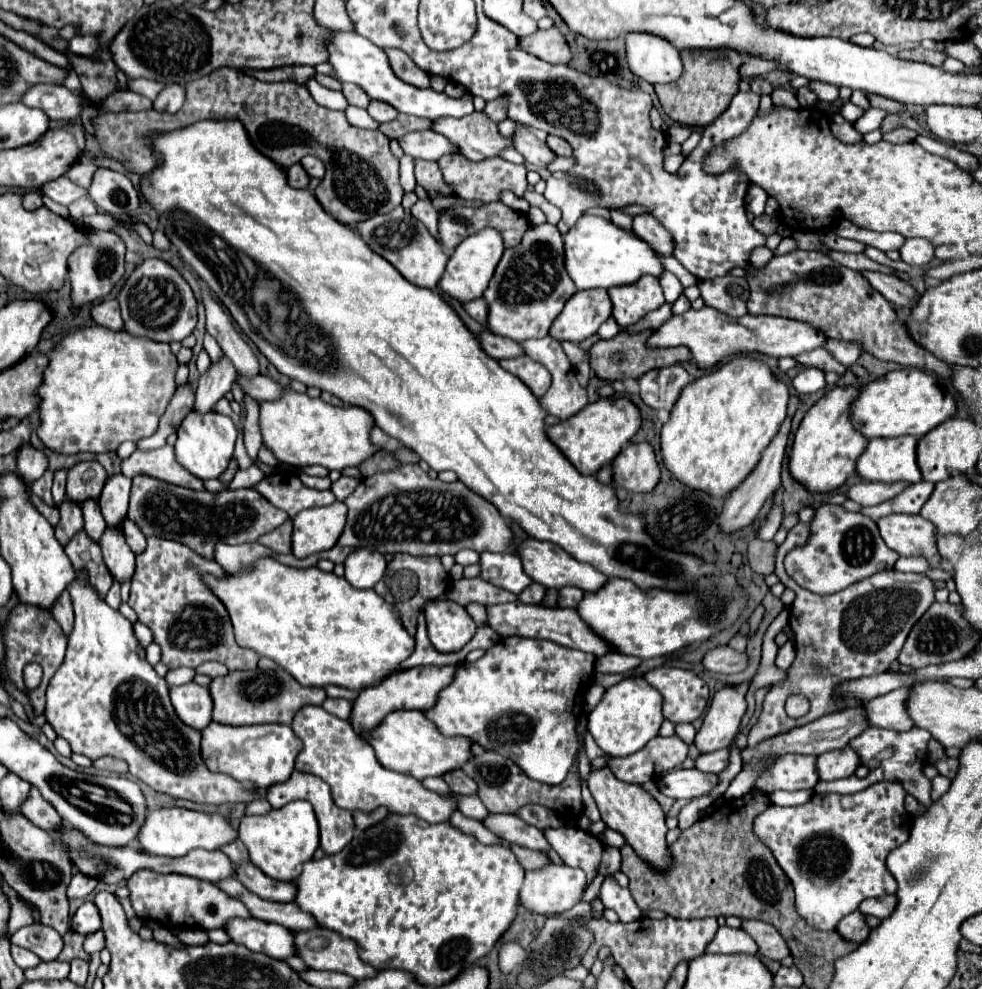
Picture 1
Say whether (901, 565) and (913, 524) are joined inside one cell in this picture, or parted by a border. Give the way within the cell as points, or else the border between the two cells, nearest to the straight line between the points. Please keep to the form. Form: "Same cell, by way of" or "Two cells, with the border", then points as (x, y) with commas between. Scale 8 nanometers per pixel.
Two cells, with the border (901, 556), (925, 556), (925, 558), (928, 558), (928, 561), (932, 564), (933, 568)

